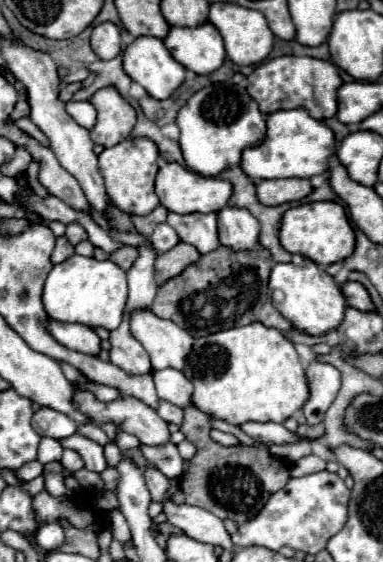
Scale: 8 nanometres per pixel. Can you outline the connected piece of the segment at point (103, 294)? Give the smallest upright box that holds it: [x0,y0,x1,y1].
[43,254,127,328]

